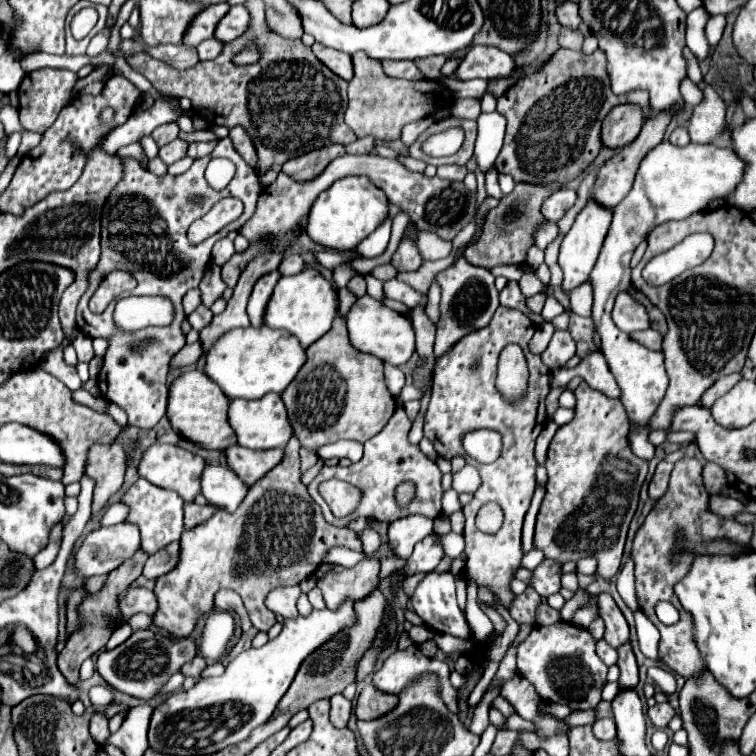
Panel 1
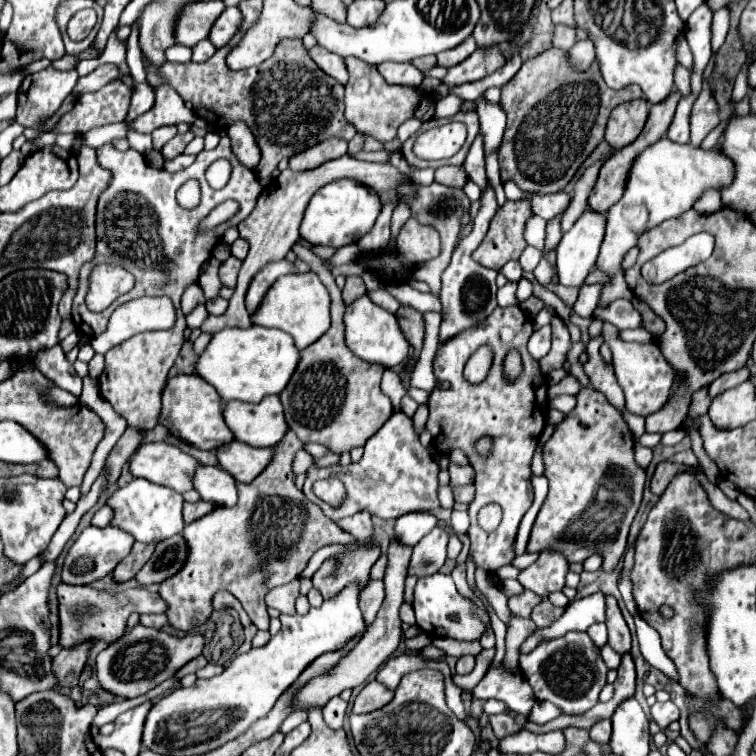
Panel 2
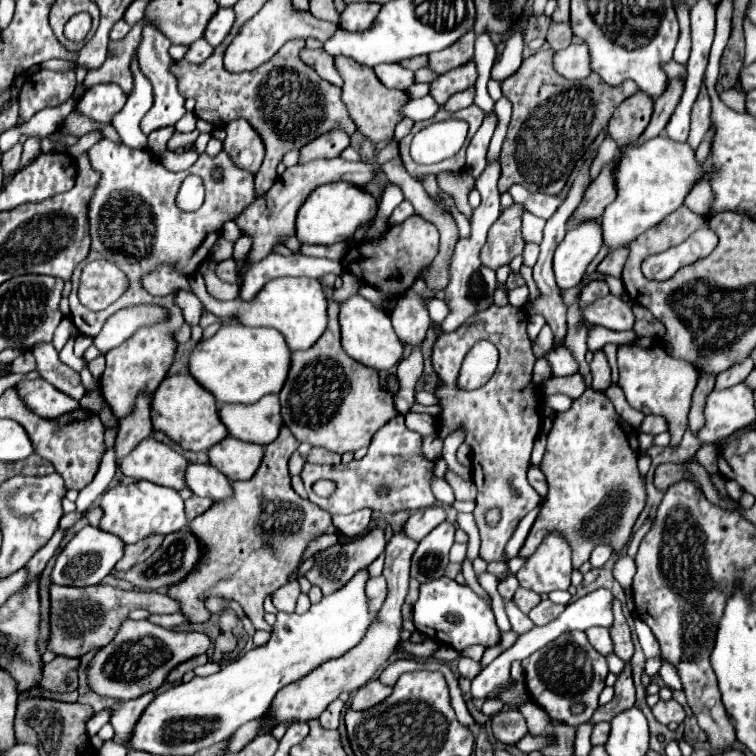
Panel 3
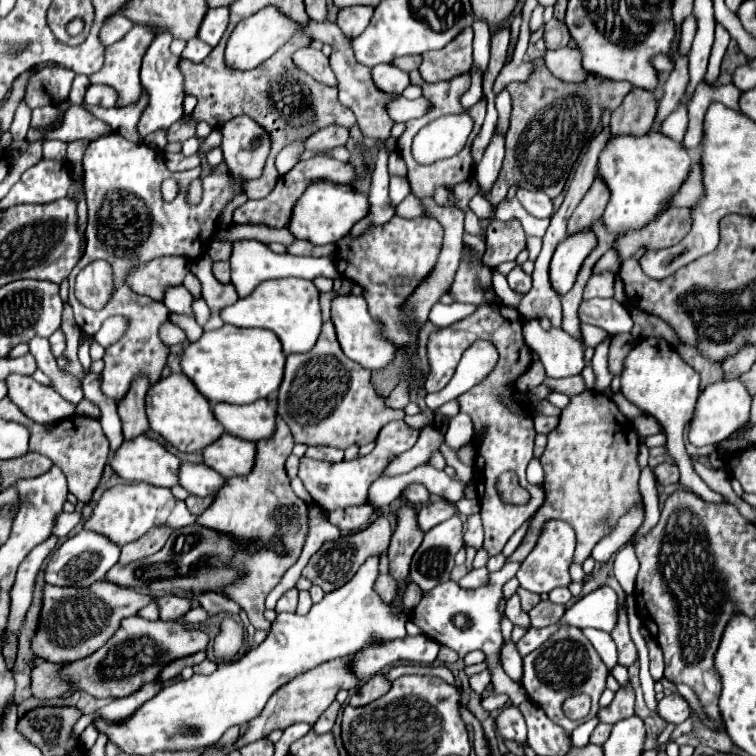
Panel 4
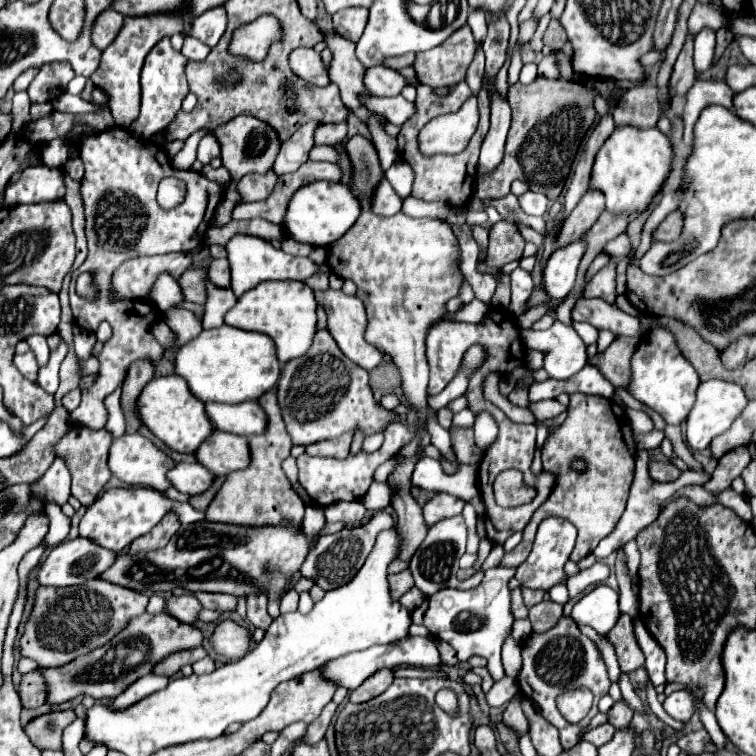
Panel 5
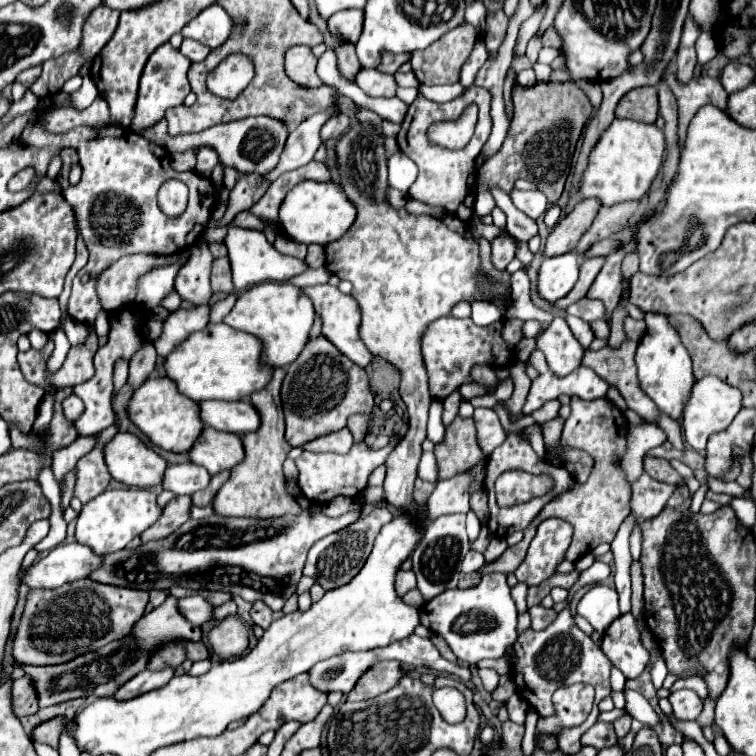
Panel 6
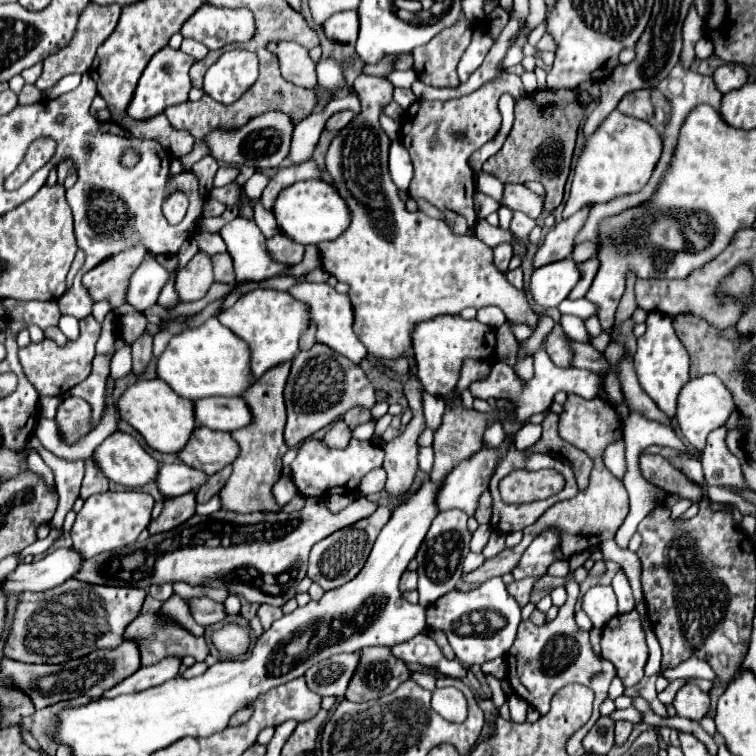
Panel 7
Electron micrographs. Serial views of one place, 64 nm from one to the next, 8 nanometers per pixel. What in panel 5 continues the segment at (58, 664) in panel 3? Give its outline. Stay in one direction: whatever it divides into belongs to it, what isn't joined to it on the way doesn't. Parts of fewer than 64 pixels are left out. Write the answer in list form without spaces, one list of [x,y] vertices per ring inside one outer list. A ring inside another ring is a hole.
[[[40,668],[28,672],[22,676],[22,684],[20,684],[20,700],[22,706],[26,708],[38,708],[46,702],[48,698],[48,686],[46,686],[46,678],[42,674]]]

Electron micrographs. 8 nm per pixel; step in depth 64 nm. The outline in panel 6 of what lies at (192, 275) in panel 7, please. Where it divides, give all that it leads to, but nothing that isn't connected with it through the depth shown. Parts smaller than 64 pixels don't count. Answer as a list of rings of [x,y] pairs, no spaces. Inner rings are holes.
[[[198,242],[190,250],[190,260],[180,268],[176,276],[176,292],[182,300],[188,300],[194,306],[202,306],[210,302],[210,266],[212,254],[204,242]]]

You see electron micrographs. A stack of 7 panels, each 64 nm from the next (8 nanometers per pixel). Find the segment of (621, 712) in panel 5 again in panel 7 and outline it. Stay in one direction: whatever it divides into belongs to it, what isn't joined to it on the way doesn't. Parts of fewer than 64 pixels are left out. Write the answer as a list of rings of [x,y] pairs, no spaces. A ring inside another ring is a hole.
[[[626,720],[616,722],[616,744],[624,744],[630,732],[632,732],[632,722],[626,722]]]

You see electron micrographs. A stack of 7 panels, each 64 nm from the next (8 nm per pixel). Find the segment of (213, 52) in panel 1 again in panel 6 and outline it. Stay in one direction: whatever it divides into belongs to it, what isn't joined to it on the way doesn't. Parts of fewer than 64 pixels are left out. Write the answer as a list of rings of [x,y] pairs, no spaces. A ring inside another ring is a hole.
[[[184,38],[182,46],[180,46],[180,52],[186,58],[190,58],[192,62],[202,62],[210,54],[210,48],[200,44],[200,42],[196,42],[196,40],[192,40],[192,38]]]

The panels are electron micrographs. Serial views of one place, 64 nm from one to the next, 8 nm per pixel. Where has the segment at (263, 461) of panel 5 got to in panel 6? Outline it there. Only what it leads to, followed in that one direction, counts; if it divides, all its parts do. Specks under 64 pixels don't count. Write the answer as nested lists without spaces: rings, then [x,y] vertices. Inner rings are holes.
[[[284,368],[274,370],[274,378],[270,380],[264,392],[256,392],[252,396],[252,404],[260,412],[262,426],[258,432],[244,434],[244,464],[232,468],[230,478],[218,490],[214,498],[214,512],[218,516],[234,516],[234,518],[280,518],[280,516],[298,516],[302,512],[298,500],[288,492],[286,478],[282,474],[282,462],[290,452],[290,444],[284,438],[284,414],[280,404],[280,384],[284,378]]]

